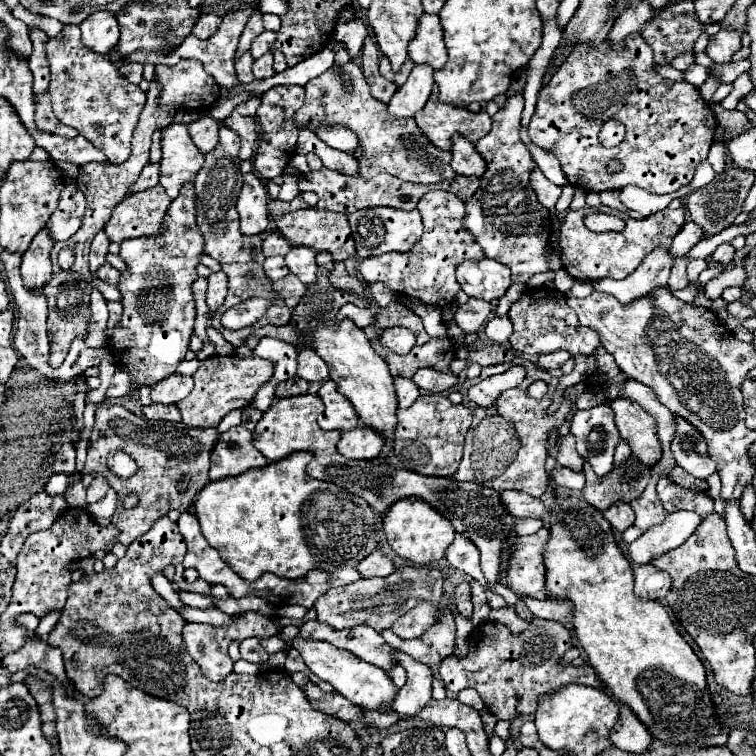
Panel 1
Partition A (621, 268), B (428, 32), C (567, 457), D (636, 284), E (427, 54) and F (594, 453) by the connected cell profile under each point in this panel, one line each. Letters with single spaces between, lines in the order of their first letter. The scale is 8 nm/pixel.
A
B E
C
D
F

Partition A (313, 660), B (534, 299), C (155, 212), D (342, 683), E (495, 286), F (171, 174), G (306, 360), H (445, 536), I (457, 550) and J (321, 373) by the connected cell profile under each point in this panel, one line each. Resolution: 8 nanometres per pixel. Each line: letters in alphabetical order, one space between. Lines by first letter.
A D
B
C
E
F
G J
H
I

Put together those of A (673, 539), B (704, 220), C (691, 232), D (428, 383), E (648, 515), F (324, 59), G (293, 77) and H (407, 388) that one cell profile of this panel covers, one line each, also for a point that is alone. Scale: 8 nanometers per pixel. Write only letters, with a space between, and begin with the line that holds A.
A
B
C
D
E
F G
H

